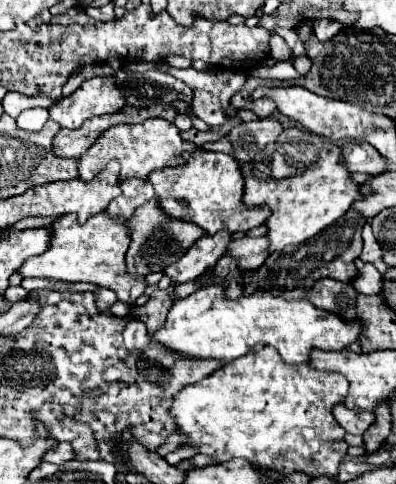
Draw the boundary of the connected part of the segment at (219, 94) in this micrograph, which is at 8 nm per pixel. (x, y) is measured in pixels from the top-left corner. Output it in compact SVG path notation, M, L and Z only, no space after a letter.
M186 68L180 70L178 78L194 88L192 110L198 118L202 118L210 126L221 126L227 121L228 116L224 114L224 110L230 98L246 82L244 74L232 70L224 70L218 72L218 76L214 76L214 74L198 72L194 68Z

